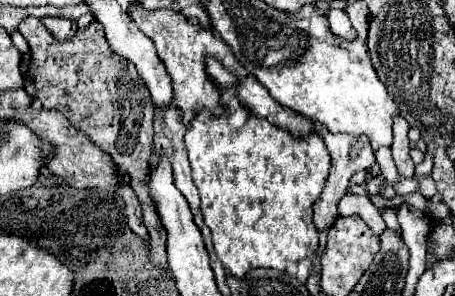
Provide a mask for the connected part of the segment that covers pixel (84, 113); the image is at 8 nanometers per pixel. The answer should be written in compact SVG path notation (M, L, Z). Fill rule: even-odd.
M32 16L24 18L18 28L28 40L32 52L28 70L24 72L24 90L28 96L38 98L46 110L58 110L66 114L74 128L82 130L92 142L96 142L96 146L108 152L120 170L128 172L130 186L142 204L146 220L144 226L150 234L152 262L160 268L166 268L166 230L156 214L156 202L152 202L152 196L148 194L150 158L154 152L154 104L144 80L136 72L136 66L110 50L104 30L96 20L92 20L86 28L80 28L76 36L66 42L54 40L42 22ZM114 116L124 116L124 124L114 124Z

